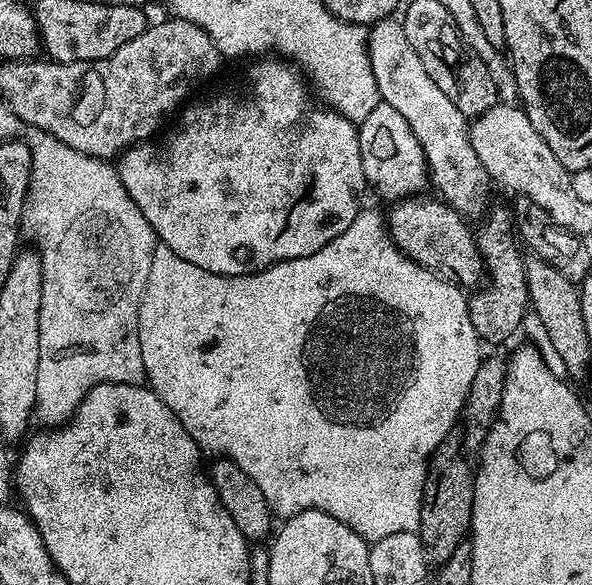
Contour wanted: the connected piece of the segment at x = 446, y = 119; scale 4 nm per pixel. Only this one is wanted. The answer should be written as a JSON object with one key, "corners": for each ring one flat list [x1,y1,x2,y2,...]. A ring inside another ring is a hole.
{"corners":[[388,18,370,25,367,53,380,101,393,106,393,110,397,110,397,114,409,122,409,130,413,130,417,142,421,142,421,150,427,159,430,187,435,187,440,192,436,193,460,216,482,217,488,207,489,177,485,166,481,166,481,158,477,158,477,150,473,150,471,145,468,121,461,110,457,110,457,106,445,98,437,82,429,78,425,66,421,66,421,58,417,58,417,50,413,50,413,46,409,46,409,38,405,38,402,23,398,19]]}

